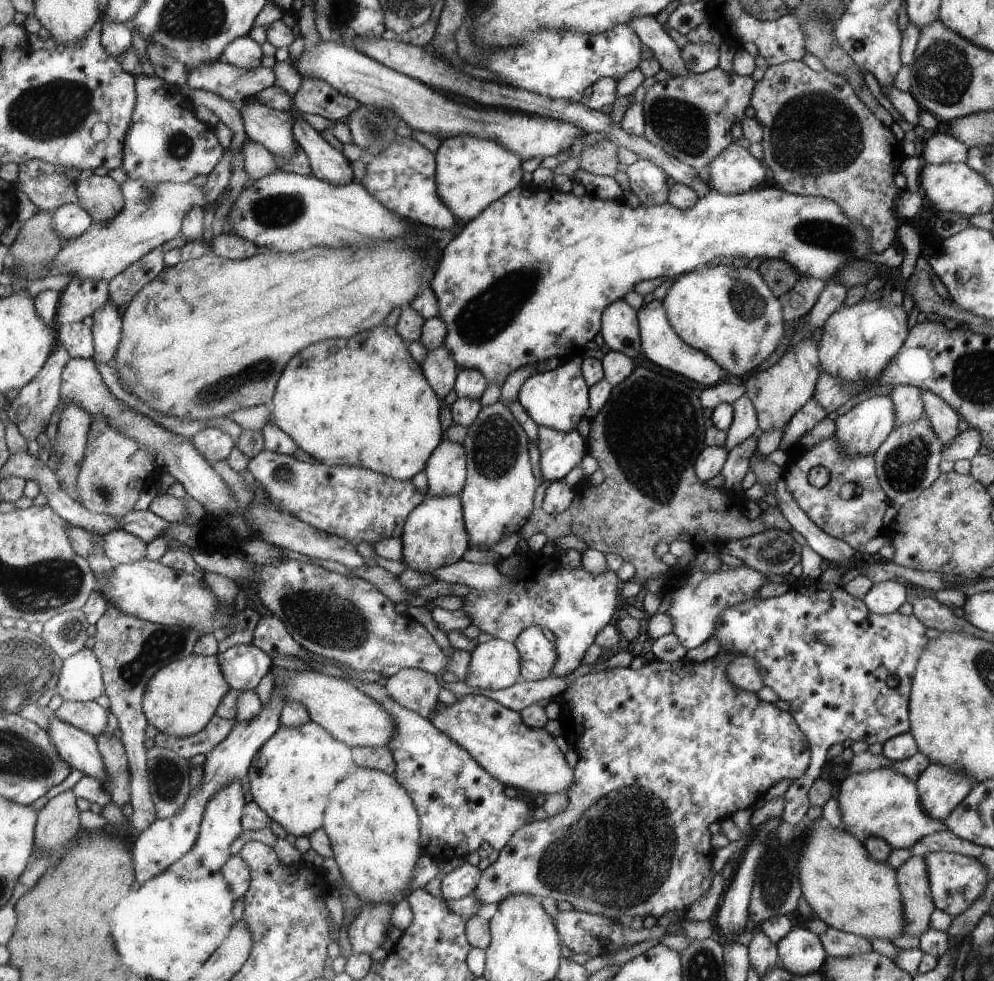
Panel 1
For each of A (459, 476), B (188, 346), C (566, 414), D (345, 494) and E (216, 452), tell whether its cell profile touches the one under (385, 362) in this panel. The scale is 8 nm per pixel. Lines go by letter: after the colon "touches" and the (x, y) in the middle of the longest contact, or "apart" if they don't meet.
A: touches (432, 453)
B: touches (318, 342)
C: apart
D: touches (364, 467)
E: apart

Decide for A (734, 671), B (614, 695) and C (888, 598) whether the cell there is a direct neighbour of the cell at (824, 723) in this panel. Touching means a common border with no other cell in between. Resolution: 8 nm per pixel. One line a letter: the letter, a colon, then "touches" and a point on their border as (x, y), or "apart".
A: touches (756, 665)
B: touches (804, 739)
C: touches (874, 612)

